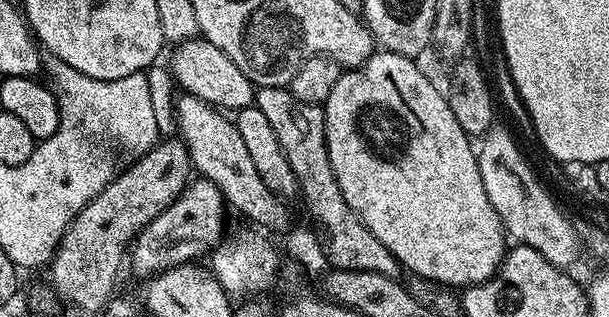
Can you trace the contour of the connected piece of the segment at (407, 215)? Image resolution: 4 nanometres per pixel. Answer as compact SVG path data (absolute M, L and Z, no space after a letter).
M382 49L375 52L361 66L346 69L341 79L331 88L327 100L323 104L325 111L325 147L327 156L331 156L331 168L335 172L335 180L339 180L339 192L343 192L343 200L347 200L349 207L359 216L359 220L379 240L379 244L386 246L397 261L409 274L418 274L427 280L441 282L444 286L454 288L468 288L478 286L496 274L507 253L507 235L501 225L499 212L487 200L487 188L483 188L483 176L479 176L477 151L470 135L459 128L459 120L455 120L455 112L451 112L448 97L437 91L437 86L417 67L418 63L412 58L405 58L401 54L392 54L390 50Z

